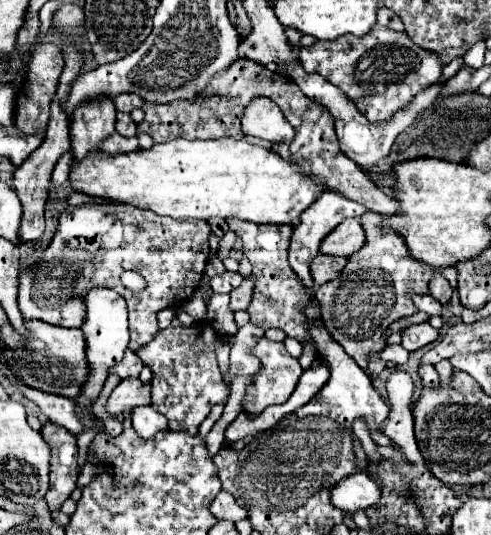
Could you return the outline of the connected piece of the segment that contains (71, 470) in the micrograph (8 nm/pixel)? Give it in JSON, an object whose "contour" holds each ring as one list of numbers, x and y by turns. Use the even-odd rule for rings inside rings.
{"contour":[[46,423,40,433,52,451,50,491,46,493,46,501,52,511,60,511,62,503,76,489,76,481,78,481,76,437,72,433,66,433,66,429,54,423]]}

